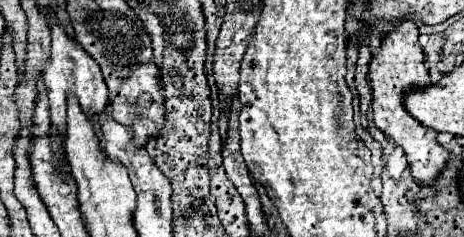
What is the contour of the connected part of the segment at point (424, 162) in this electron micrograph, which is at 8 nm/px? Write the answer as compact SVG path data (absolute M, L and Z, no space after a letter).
M414 20L400 22L392 32L388 32L380 44L380 50L372 56L368 66L368 78L372 88L372 110L374 110L374 122L376 126L390 136L398 146L404 148L412 176L420 184L432 184L434 176L444 168L448 152L436 142L436 130L424 128L416 118L412 118L404 104L404 92L410 88L424 88L430 86L428 70L424 68L424 52L418 44L418 28Z

